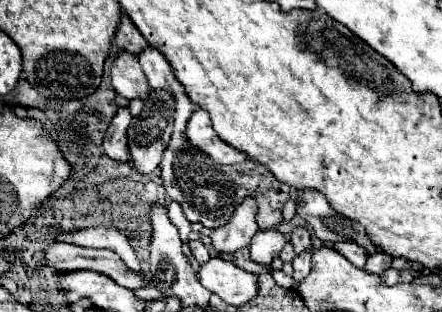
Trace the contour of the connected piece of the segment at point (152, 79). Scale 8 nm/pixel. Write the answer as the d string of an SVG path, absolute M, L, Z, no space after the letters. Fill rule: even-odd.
M147 45L147 49L143 49L143 53L139 53L139 63L143 67L143 73L145 73L151 89L171 89L175 95L173 137L171 137L171 143L161 161L161 179L163 179L163 187L165 187L167 195L183 207L183 213L191 223L203 223L205 227L225 225L229 221L229 215L233 213L235 205L239 205L243 197L251 195L251 197L255 197L255 201L259 205L259 213L257 213L259 229L273 229L283 219L281 205L289 199L291 187L277 181L263 165L259 165L251 159L243 161L241 165L219 165L219 163L213 163L205 153L189 147L183 131L185 131L187 119L195 111L195 105L185 95L183 85L179 85L179 81L175 79L171 63L153 45Z

